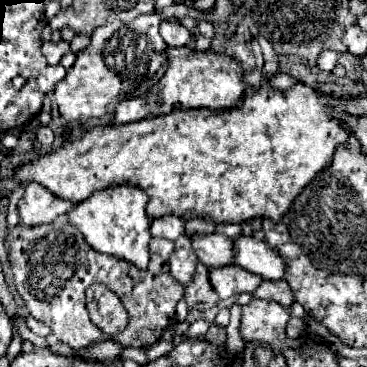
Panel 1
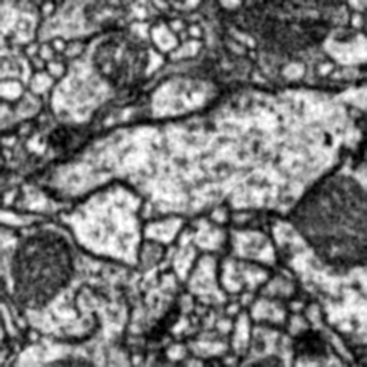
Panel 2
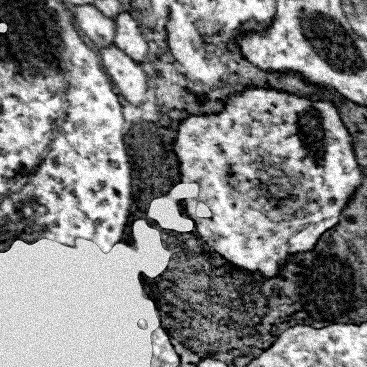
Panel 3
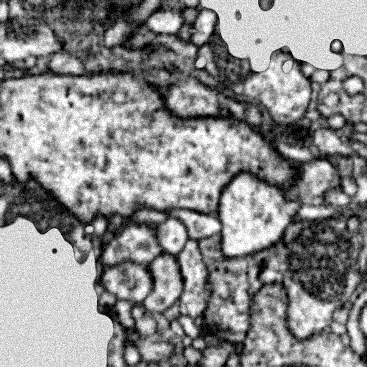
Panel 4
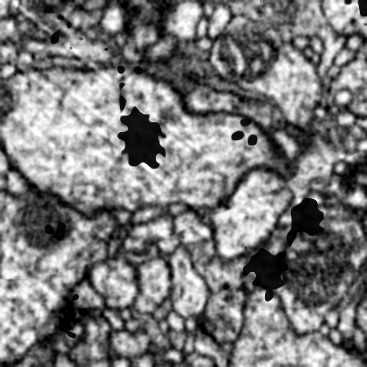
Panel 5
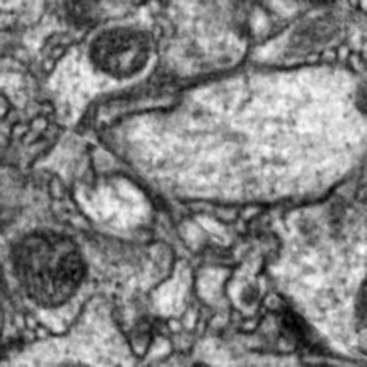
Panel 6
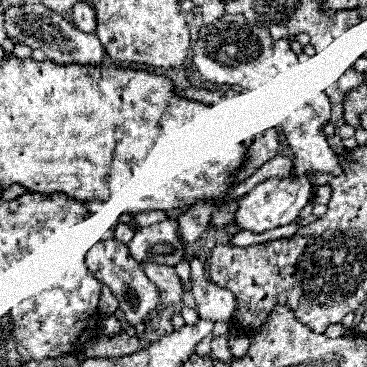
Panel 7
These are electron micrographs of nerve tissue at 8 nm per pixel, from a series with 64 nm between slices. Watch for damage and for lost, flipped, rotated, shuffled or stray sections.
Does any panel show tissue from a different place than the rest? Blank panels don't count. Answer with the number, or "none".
3

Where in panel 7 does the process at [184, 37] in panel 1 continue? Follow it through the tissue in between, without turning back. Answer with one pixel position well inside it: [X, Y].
[211, 7]

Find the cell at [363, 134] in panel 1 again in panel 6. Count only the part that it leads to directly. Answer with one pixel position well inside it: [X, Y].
[347, 192]

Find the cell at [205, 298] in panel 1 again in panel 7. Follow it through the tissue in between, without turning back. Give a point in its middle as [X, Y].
[169, 286]

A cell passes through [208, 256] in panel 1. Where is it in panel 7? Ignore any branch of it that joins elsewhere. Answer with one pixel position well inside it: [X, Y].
[191, 223]

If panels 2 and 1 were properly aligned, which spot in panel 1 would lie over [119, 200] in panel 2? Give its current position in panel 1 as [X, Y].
[125, 195]

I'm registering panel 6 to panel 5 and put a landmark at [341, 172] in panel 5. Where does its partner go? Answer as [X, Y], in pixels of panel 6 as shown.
[23, 174]

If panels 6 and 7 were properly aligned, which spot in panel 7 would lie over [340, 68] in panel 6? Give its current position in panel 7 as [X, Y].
[12, 65]

